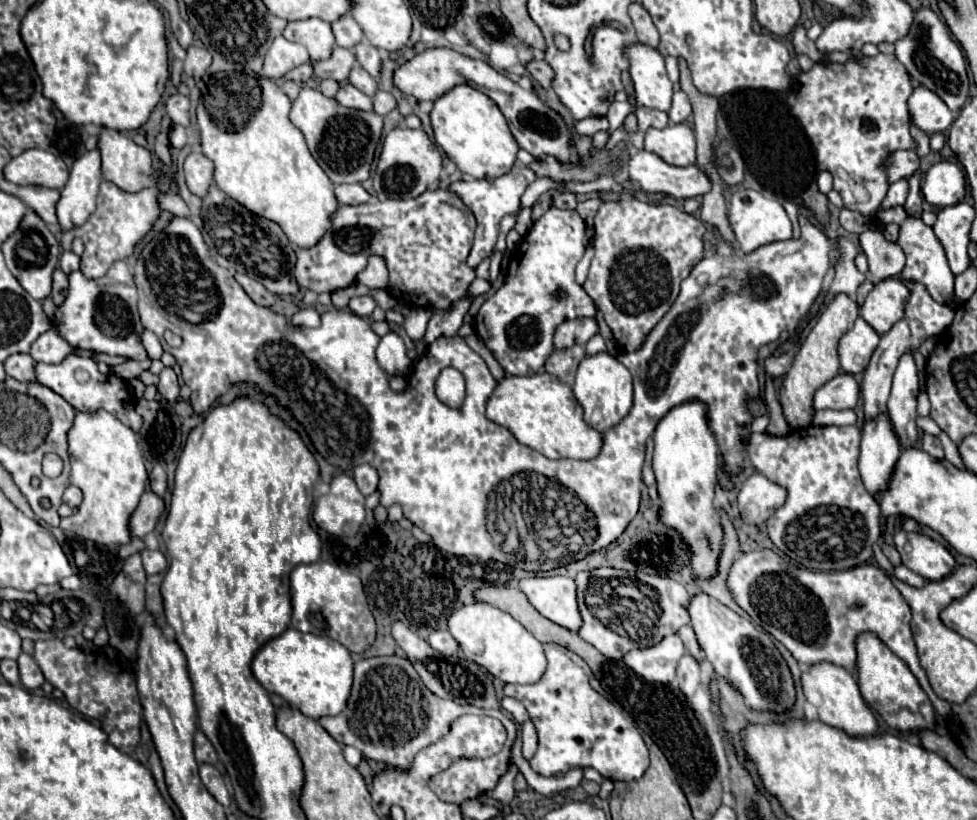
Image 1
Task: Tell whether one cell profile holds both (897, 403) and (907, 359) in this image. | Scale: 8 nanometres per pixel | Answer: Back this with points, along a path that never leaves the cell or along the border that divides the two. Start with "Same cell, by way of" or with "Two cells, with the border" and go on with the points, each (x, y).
Same cell, by way of (906, 388)

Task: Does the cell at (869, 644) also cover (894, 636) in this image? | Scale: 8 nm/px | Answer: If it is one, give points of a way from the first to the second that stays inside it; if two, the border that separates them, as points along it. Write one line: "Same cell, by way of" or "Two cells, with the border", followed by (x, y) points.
Two cells, with the border (854, 672), (857, 660), (856, 638), (862, 632), (873, 632), (898, 658), (901, 658), (908, 665), (910, 672), (914, 674), (933, 706)

